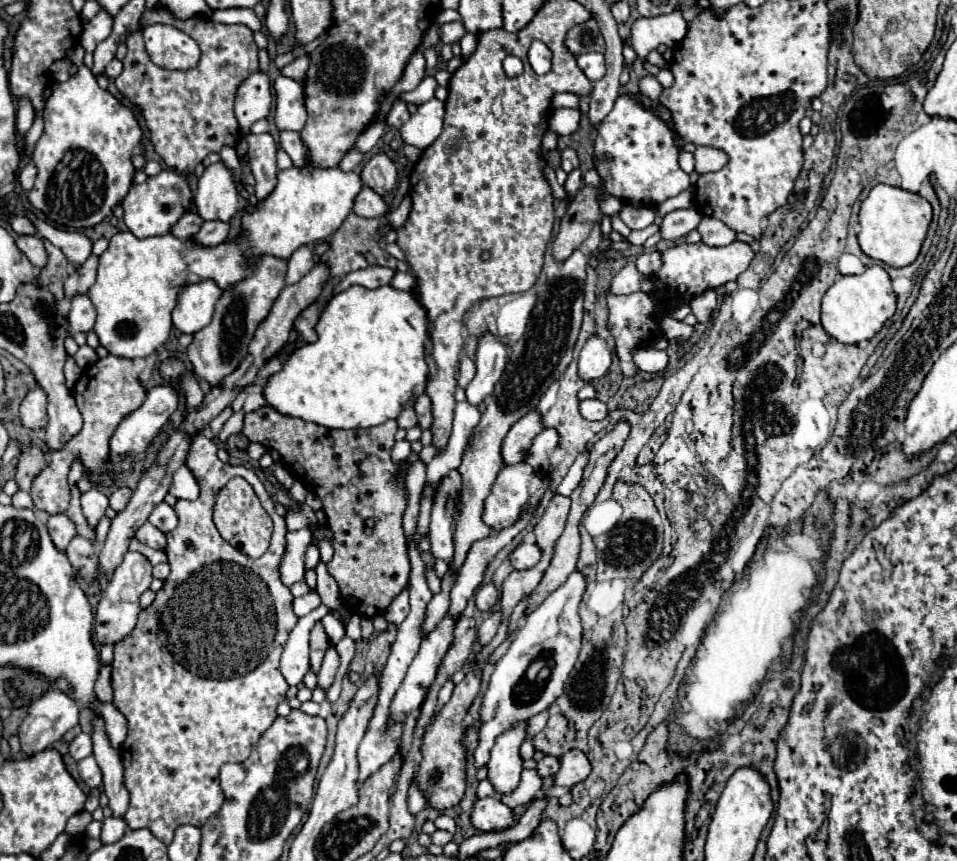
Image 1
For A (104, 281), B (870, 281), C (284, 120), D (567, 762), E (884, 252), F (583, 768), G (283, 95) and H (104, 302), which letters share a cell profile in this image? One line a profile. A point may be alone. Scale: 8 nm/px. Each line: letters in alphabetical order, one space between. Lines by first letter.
A H
B
C G
D F
E

